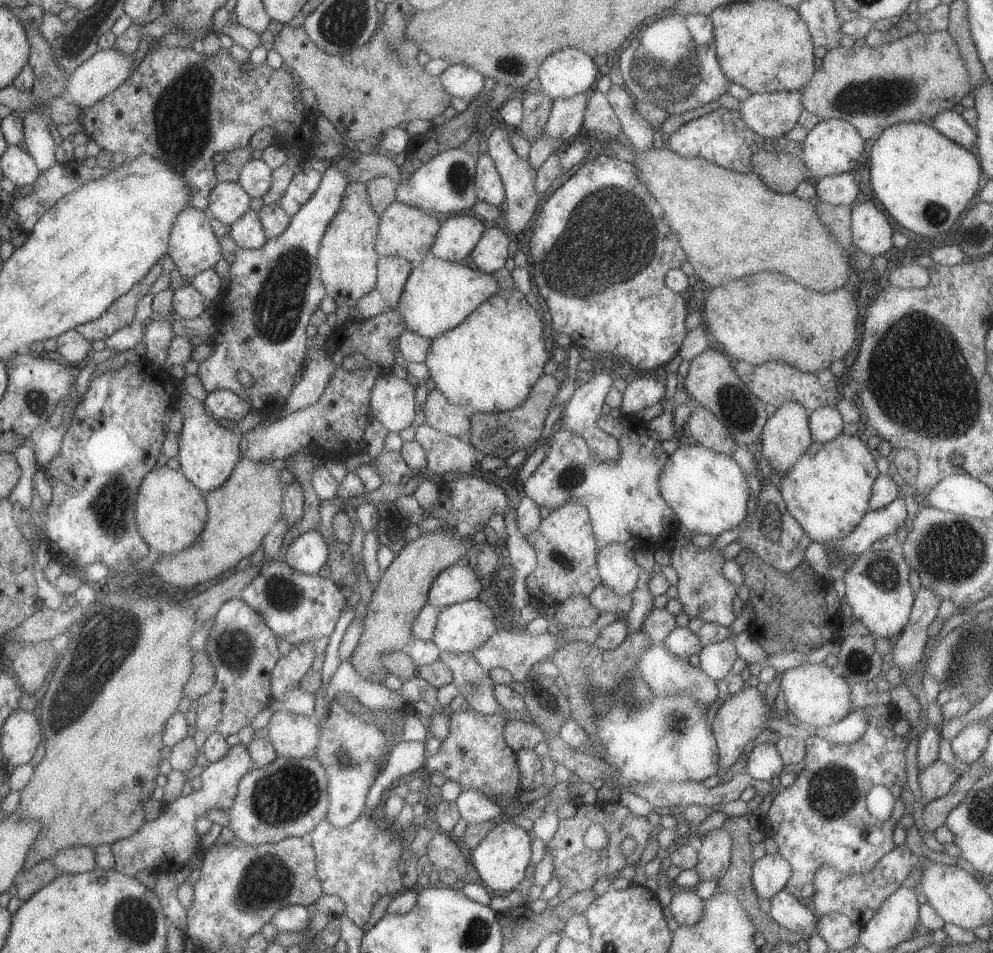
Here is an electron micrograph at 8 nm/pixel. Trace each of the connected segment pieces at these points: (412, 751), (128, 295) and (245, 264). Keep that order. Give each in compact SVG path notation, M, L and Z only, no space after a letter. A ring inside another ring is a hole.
M397 741L387 754L386 767L374 778L366 796L366 806L373 808L382 806L379 802L381 791L386 787L393 787L398 778L407 776L423 769L427 753L424 741Z
M157 263L154 264L137 284L134 284L124 295L114 300L105 312L95 320L77 325L74 329L89 342L104 341L115 331L132 323L136 313L136 304L139 299L149 292L149 287L161 276L163 270Z
M332 162L331 166L322 173L311 198L299 207L291 217L287 228L279 236L268 238L263 246L256 249L237 246L230 237L230 226L224 225L215 218L210 219L212 231L220 244L223 260L229 267L228 282L232 286L223 289L220 294L222 300L213 316L216 331L208 341L213 351L206 360L198 364L196 372L207 393L215 389L229 389L264 417L284 406L285 399L293 388L293 376L302 369L308 346L305 328L310 324L311 314L319 309L319 302L325 296L316 261L320 240L329 222L339 210L347 183L348 178L344 172L334 167ZM241 368L252 378L250 387L243 387L237 381L235 373Z

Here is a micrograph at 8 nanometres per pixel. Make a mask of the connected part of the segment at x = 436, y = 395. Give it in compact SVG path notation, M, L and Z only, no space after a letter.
M437 388L428 391L421 405L425 425L436 431L451 435L467 442L469 436L469 411L467 408L450 403Z

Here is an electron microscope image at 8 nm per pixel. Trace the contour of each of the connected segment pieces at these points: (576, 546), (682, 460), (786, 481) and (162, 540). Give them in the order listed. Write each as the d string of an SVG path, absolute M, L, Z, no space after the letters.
M578 502L552 510L539 526L525 536L536 554L535 568L527 575L526 587L531 598L546 605L558 605L571 595L588 595L599 583L596 544L587 509Z
M700 444L682 445L665 461L658 478L658 487L663 500L674 512L680 528L687 529L695 535L710 534L716 537L725 530L735 528L746 518L745 504L751 498L751 494L747 490L747 479L744 474L741 467L729 455L713 452Z
M839 433L833 440L824 443L813 441L783 477L774 479L787 512L812 541L823 544L846 537L868 511L872 484L879 473L876 461L869 452L867 445L862 443L859 437Z
M166 465L153 467L143 477L134 504L138 535L148 548L157 550L159 555L170 555L189 548L204 529L207 511L203 493L180 470L168 469Z

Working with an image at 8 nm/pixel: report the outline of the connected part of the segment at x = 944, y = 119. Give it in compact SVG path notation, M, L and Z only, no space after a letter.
M953 109L938 112L931 121L925 123L968 151L976 146L976 130L973 130L973 127Z

